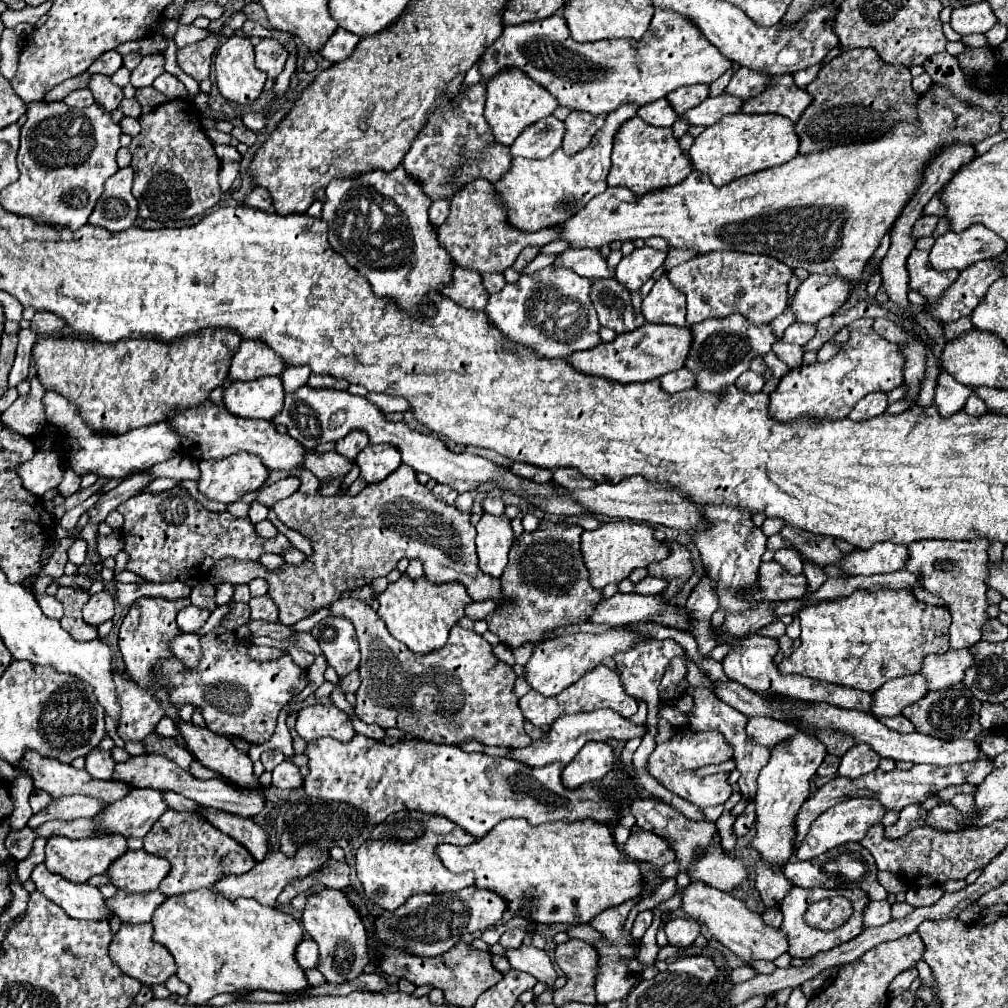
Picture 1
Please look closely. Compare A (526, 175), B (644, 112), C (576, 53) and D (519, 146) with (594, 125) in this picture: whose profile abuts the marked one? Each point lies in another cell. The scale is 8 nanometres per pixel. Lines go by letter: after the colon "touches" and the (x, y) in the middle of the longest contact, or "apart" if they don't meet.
A: touches (587, 144)
B: apart
C: touches (588, 112)
D: touches (563, 134)

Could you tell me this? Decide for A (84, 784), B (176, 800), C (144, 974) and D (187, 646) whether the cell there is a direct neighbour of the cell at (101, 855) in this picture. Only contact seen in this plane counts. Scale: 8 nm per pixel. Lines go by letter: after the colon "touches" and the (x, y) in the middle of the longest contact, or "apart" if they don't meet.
A: apart
B: apart
C: apart
D: apart

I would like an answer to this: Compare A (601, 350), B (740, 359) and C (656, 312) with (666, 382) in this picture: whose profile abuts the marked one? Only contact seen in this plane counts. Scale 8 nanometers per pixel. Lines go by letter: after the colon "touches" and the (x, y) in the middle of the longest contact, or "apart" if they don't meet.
A: touches (670, 371)
B: touches (692, 372)
C: apart

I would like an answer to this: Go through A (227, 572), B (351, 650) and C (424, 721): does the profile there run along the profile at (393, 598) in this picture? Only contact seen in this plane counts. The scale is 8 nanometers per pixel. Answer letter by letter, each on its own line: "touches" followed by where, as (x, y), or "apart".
A: touches (449, 582)
B: apart
C: touches (407, 645)

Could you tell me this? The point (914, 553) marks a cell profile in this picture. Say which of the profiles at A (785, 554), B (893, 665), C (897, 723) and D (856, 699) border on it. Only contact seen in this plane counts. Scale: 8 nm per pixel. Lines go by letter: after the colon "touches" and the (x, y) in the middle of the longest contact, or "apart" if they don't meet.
A: apart
B: touches (950, 625)
C: apart
D: apart

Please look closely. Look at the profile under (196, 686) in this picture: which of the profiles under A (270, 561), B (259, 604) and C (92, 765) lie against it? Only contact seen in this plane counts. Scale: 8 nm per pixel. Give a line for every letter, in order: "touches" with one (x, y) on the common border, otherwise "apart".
A: apart
B: touches (250, 611)
C: apart

